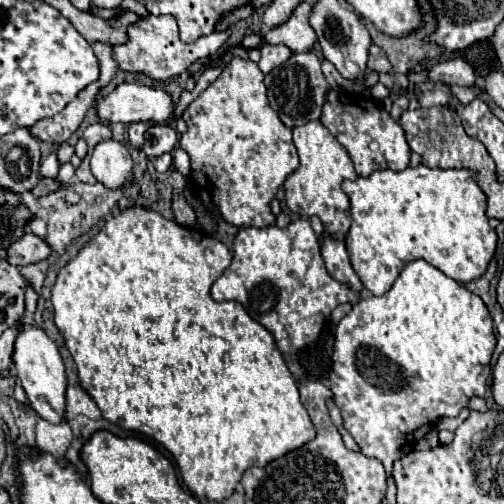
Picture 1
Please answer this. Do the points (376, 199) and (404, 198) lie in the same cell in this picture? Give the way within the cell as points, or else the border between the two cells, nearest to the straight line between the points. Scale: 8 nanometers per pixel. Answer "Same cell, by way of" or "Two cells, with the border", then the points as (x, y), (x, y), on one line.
Same cell, by way of (379, 200)

